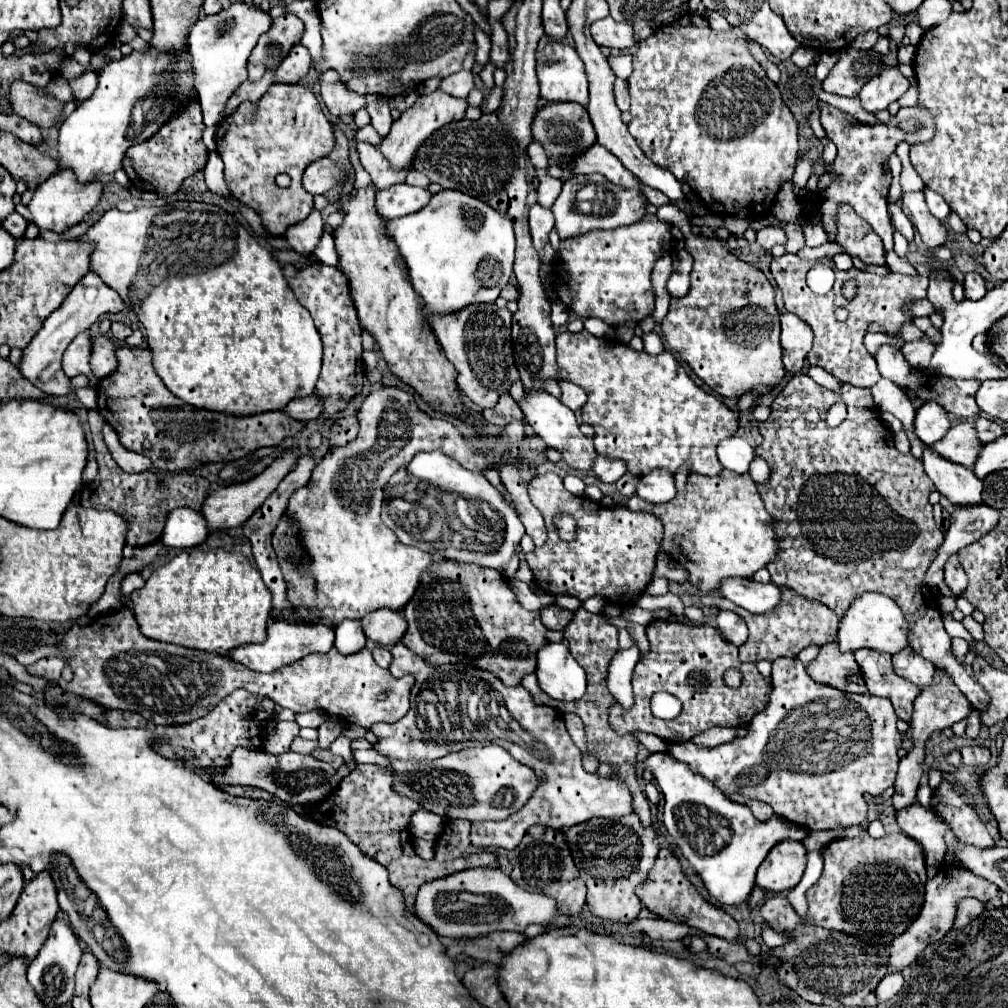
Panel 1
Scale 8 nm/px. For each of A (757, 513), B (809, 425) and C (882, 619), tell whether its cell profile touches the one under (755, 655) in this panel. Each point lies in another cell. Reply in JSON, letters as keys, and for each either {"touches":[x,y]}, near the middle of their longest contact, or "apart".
{"A":{"touches":[709,593]},"B":{"touches":[812,599]},"C":{"touches":[837,629]}}

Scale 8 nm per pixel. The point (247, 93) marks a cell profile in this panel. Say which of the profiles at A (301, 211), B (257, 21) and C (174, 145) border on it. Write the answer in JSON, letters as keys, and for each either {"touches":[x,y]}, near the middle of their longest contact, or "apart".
{"A":{"touches":[237,107]},"B":{"touches":[232,93]},"C":"apart"}

